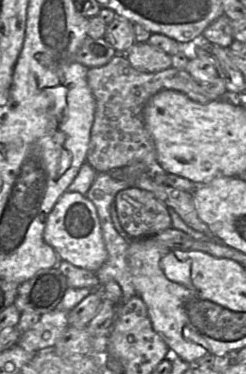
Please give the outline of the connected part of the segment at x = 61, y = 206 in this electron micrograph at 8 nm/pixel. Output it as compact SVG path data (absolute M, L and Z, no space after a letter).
M66 191L58 199L47 217L43 238L61 260L74 266L96 272L107 260L108 252L96 208L85 195L79 192Z

